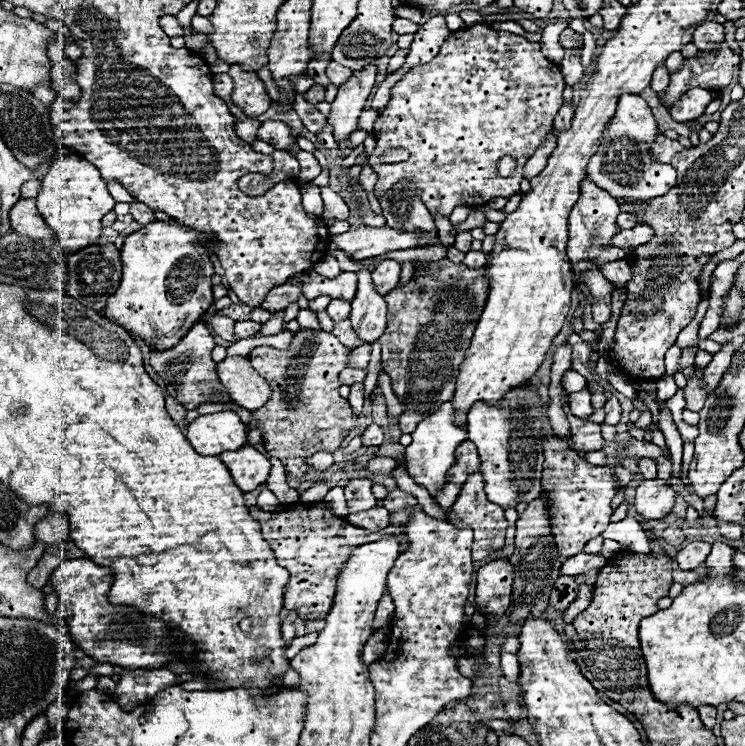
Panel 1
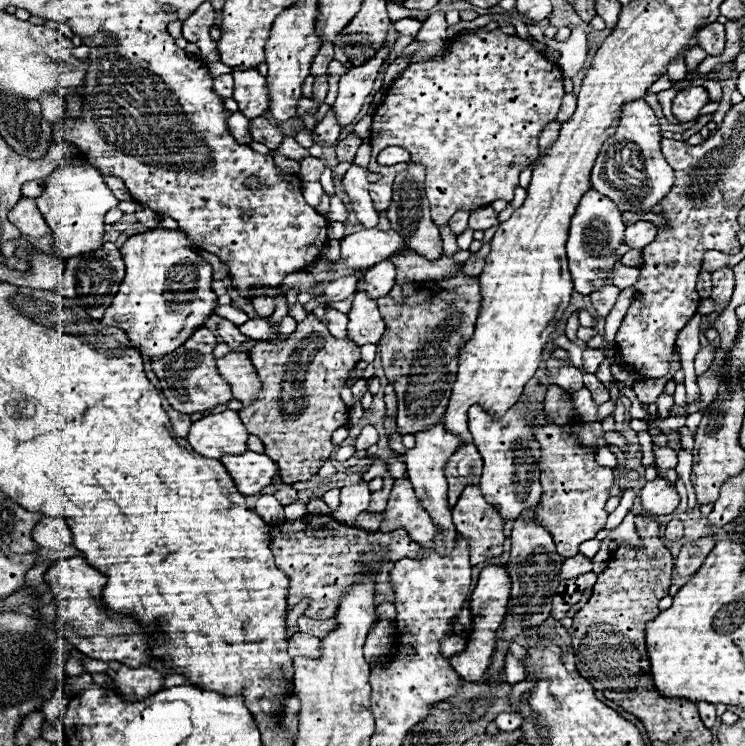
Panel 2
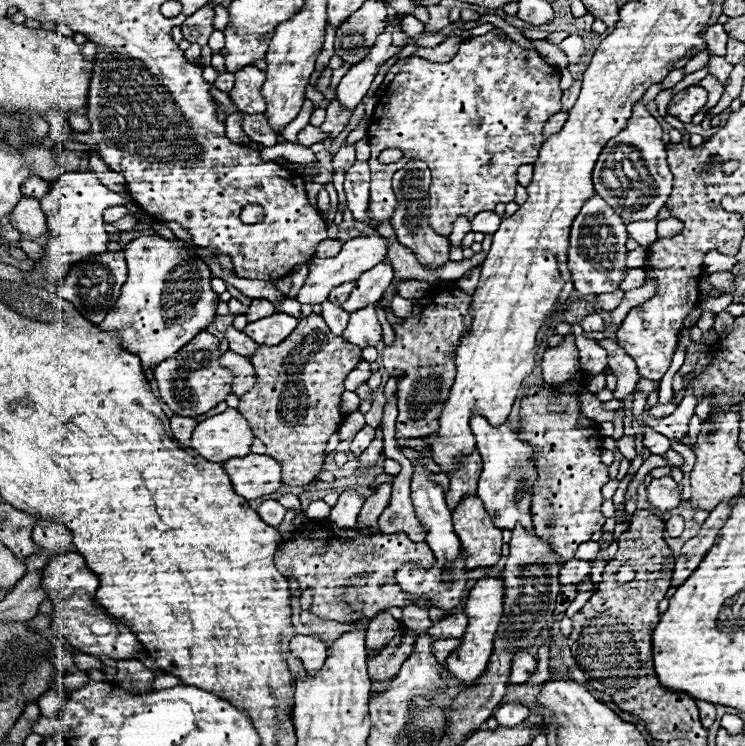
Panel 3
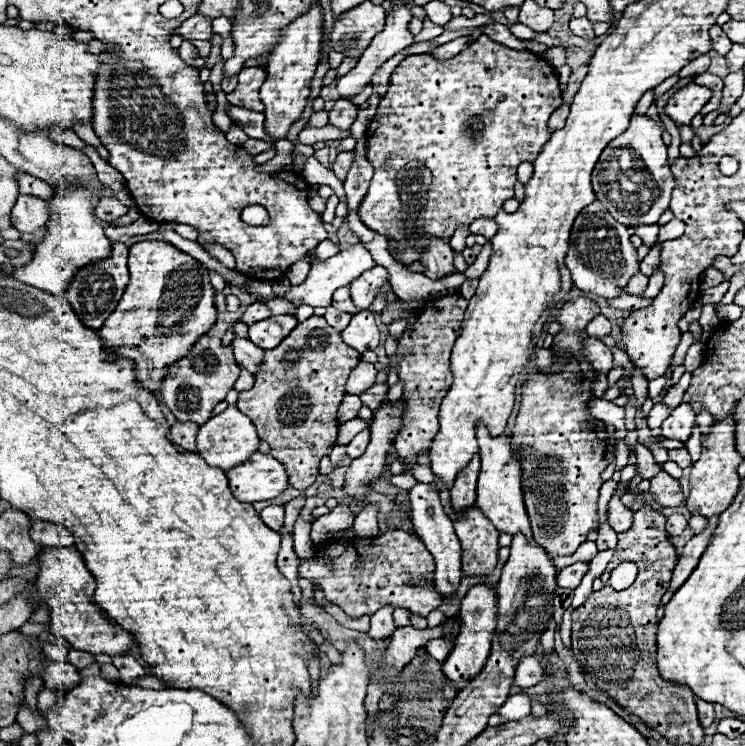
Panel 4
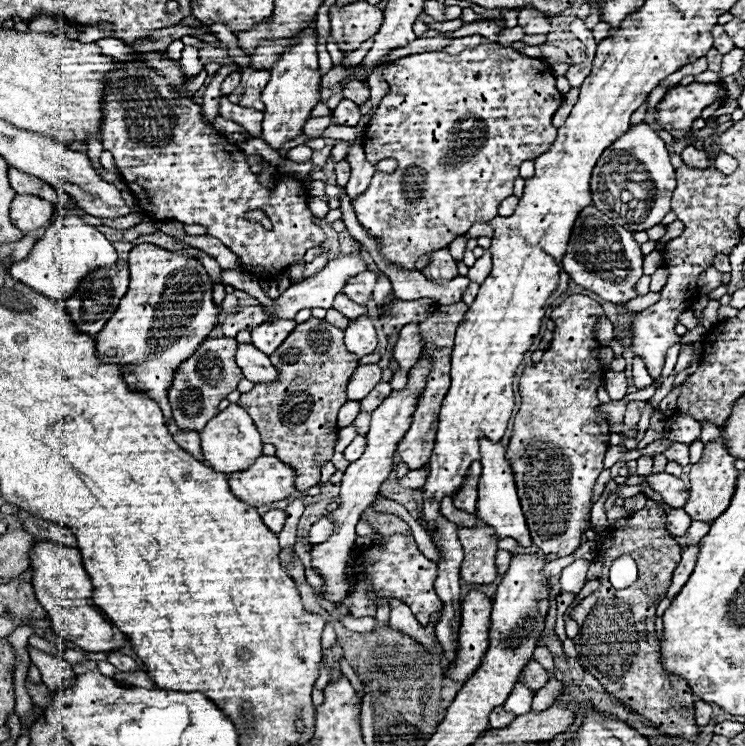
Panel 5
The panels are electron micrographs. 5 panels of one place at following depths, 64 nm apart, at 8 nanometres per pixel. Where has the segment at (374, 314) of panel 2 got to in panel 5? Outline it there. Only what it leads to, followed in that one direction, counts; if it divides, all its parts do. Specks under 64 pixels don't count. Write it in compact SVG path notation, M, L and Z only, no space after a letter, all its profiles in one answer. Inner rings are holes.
M360 316L352 320L350 326L344 330L344 344L350 352L358 356L366 356L374 352L374 348L378 346L378 338L376 338L376 328L372 324L372 318Z

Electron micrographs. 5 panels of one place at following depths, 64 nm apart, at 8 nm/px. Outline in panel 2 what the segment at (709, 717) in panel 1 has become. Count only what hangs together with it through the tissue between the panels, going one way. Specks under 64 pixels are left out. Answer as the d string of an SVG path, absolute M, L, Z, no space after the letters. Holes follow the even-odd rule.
M698 702L698 710L700 710L700 718L704 722L706 728L712 728L714 720L716 720L716 710L714 706L710 706L708 702Z

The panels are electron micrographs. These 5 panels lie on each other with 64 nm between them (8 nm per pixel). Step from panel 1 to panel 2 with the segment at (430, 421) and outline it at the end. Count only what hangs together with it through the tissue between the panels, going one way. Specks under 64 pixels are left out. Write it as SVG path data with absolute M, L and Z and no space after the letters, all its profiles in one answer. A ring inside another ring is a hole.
M440 418L430 428L418 432L416 434L416 446L410 448L404 454L408 476L412 476L410 482L414 486L414 492L418 496L420 506L434 518L434 522L438 526L442 526L442 530L446 530L446 534L440 534L438 536L438 550L450 550L450 542L454 540L454 532L456 532L456 528L452 524L450 508L446 506L446 490L448 490L448 484L446 484L446 478L444 478L444 466L448 464L448 460L454 454L454 450L458 448L458 444L460 444L460 436L448 432L444 428L444 420Z

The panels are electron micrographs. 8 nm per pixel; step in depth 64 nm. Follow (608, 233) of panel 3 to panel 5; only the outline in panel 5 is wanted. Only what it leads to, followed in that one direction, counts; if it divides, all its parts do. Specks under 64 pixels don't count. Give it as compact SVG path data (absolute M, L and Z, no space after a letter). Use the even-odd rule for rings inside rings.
M586 206L580 212L572 228L568 252L562 260L562 266L578 286L596 292L608 302L614 302L622 312L626 312L622 304L638 296L634 292L634 286L638 278L644 274L642 252L640 246L634 242L632 232L618 226L612 218L608 218L608 214L604 214L596 206Z

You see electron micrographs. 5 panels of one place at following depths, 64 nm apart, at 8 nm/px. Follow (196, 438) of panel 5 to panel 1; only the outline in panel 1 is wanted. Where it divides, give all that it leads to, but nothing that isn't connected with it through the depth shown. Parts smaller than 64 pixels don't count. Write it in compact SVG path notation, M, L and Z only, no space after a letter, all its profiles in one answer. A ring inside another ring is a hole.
M166 396L166 408L168 408L168 414L172 416L172 420L180 426L180 430L186 428L186 422L184 422L184 416L186 416L186 408L184 404L180 404L174 396Z

